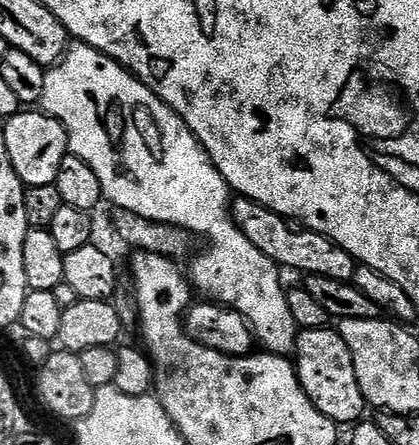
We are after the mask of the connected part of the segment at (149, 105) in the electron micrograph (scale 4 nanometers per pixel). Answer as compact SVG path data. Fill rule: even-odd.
M74 44L67 49L66 55L64 55L53 68L46 70L44 92L42 93L40 106L45 113L51 114L53 118L60 120L60 124L64 124L66 135L70 141L69 153L78 157L84 164L92 168L92 171L96 172L96 177L100 180L103 199L105 199L111 207L119 210L127 210L128 212L136 212L136 216L148 216L148 220L152 220L153 222L167 222L173 226L179 226L184 230L189 230L191 234L197 236L199 239L207 238L207 240L210 241L210 247L208 247L202 255L199 253L197 257L189 263L191 266L190 274L188 270L188 278L195 291L203 290L203 292L206 293L203 295L209 296L211 299L217 300L221 305L228 306L230 309L243 314L244 317L250 321L250 327L253 328L255 339L260 343L261 349L262 346L266 349L263 351L269 352L274 356L286 356L295 349L300 331L296 320L292 320L292 308L288 308L288 300L286 299L288 290L287 287L282 287L282 278L278 275L278 273L280 273L278 263L272 261L268 256L264 256L264 252L260 252L260 248L256 248L256 244L252 244L252 240L248 240L248 238L244 236L244 232L240 232L240 228L234 222L234 215L232 213L232 191L230 185L226 183L222 173L214 167L214 161L210 159L208 152L202 147L197 136L190 131L186 121L184 121L167 102L159 100L139 78L134 77L125 66L121 66L119 62L112 60L108 55L102 54L99 50L91 46Z

